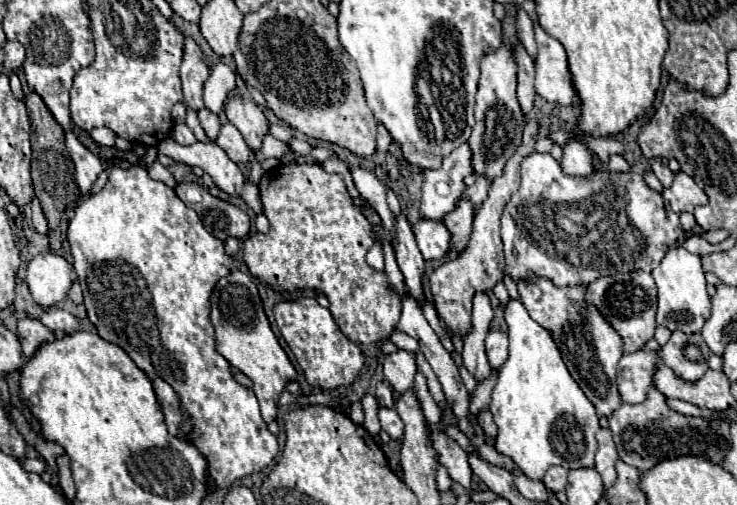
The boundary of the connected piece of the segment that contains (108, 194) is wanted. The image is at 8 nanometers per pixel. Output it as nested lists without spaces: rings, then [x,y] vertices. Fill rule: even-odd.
[[[138,165],[130,169],[114,167],[104,189],[76,207],[66,239],[84,293],[84,307],[96,333],[126,349],[142,371],[158,375],[176,389],[190,415],[182,431],[206,457],[208,473],[216,485],[230,487],[234,481],[270,465],[278,455],[278,439],[262,421],[252,389],[234,381],[230,363],[216,351],[210,323],[210,295],[216,281],[230,273],[232,257],[224,251],[224,243],[204,229],[196,211],[188,209],[166,183],[150,179],[146,169]]]

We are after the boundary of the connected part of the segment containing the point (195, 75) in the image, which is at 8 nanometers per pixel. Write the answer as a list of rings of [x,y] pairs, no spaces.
[[[184,39],[184,61],[180,67],[180,77],[182,77],[182,89],[184,89],[184,103],[194,109],[200,111],[204,107],[202,101],[202,89],[204,83],[210,75],[210,69],[206,67],[204,59],[202,59],[202,51],[200,47],[194,43],[194,39]]]

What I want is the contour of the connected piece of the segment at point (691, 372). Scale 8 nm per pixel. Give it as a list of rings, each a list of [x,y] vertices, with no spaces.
[[[672,333],[670,341],[660,349],[660,357],[664,365],[676,373],[676,377],[694,383],[708,371],[710,349],[700,333]]]

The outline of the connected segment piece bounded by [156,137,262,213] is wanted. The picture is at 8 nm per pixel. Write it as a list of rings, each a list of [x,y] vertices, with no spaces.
[[[166,137],[166,139],[162,139],[162,141],[156,145],[156,149],[158,149],[158,153],[162,153],[162,155],[168,155],[168,157],[172,157],[172,159],[178,159],[178,161],[186,163],[186,165],[190,163],[192,167],[204,169],[224,193],[242,197],[254,213],[262,213],[262,201],[260,201],[260,191],[258,191],[258,187],[256,187],[254,183],[250,183],[250,181],[244,177],[242,169],[240,169],[216,143],[202,143],[202,141],[196,141],[196,143],[190,145],[190,147],[182,147],[182,145],[178,145],[172,137]]]

